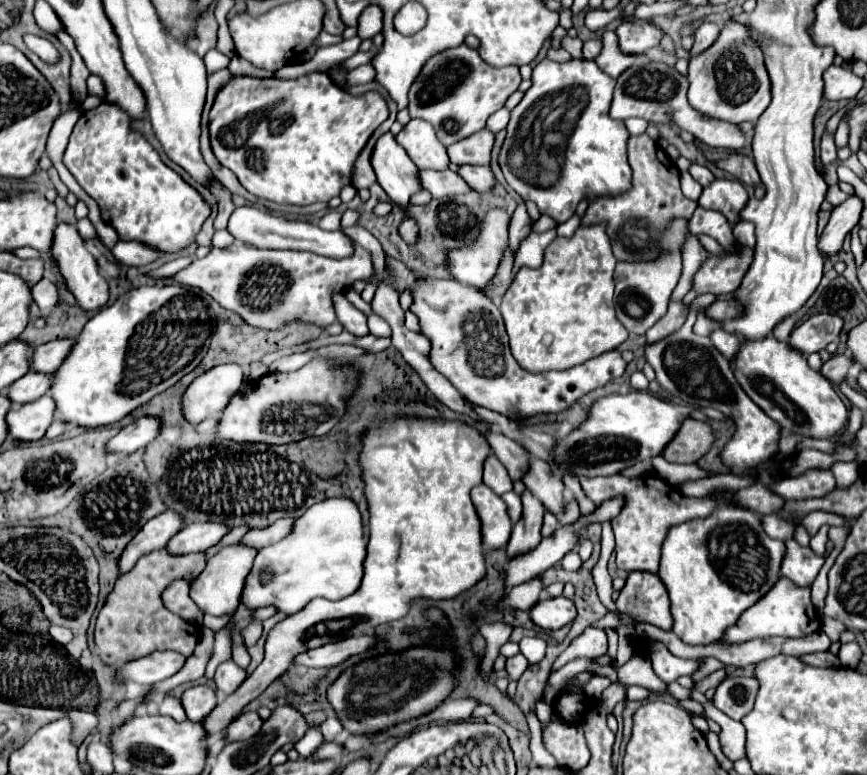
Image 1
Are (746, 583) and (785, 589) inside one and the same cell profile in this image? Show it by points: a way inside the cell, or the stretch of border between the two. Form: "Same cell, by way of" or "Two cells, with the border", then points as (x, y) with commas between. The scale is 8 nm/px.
Two cells, with the border (723, 639), (726, 630), (734, 626), (738, 618), (750, 606), (756, 604), (764, 594), (767, 594), (770, 588), (778, 583), (781, 575)

